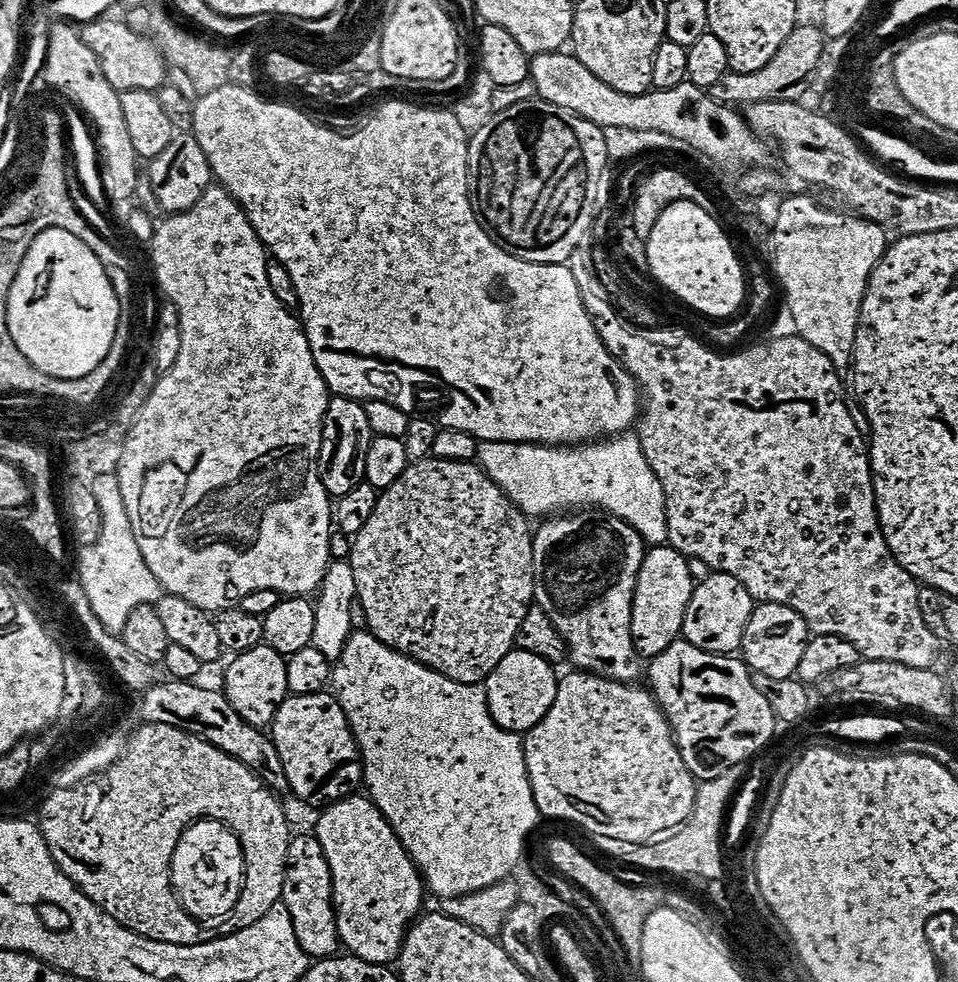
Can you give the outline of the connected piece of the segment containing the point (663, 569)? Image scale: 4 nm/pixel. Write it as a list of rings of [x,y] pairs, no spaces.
[[[652,546],[645,551],[644,561],[638,567],[640,573],[632,603],[632,637],[641,657],[654,658],[681,639],[686,606],[690,606],[694,587],[693,565],[687,556],[670,546]]]

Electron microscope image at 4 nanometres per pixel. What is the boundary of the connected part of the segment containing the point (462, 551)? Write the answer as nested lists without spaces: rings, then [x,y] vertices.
[[[435,458],[409,463],[406,474],[402,474],[402,478],[394,482],[394,486],[379,493],[370,522],[366,522],[366,526],[362,526],[360,533],[351,541],[350,563],[354,570],[354,582],[357,583],[356,599],[359,611],[364,611],[364,616],[368,619],[367,631],[378,637],[386,646],[404,653],[405,656],[411,656],[419,664],[425,664],[454,682],[483,685],[488,675],[502,662],[502,658],[506,658],[506,654],[516,648],[518,630],[526,614],[534,607],[537,590],[532,545],[534,528],[528,524],[531,524],[529,517],[510,502],[507,494],[485,474],[479,463],[446,462]]]

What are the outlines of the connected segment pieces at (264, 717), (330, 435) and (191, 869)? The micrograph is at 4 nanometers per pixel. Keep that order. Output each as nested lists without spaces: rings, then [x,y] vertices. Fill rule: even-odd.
[[[260,643],[248,652],[241,652],[228,668],[224,676],[222,691],[224,697],[238,710],[238,714],[250,726],[264,730],[275,722],[285,699],[290,695],[288,690],[288,662],[278,650],[269,648],[267,644]]]
[[[333,395],[328,401],[326,418],[322,426],[322,454],[320,455],[320,477],[329,496],[339,498],[350,494],[360,484],[365,483],[366,454],[374,435],[366,416],[364,404],[350,396]]]
[[[220,820],[192,824],[179,840],[172,864],[172,880],[181,903],[201,922],[218,922],[232,914],[244,892],[246,872],[241,840]]]

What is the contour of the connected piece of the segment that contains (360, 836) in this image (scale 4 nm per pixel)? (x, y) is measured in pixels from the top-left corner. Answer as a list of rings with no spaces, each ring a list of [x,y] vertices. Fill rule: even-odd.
[[[351,794],[329,803],[323,809],[314,835],[320,841],[332,875],[332,895],[336,905],[336,923],[340,927],[340,943],[351,955],[371,964],[391,965],[399,957],[410,931],[410,925],[421,915],[426,897],[424,877],[404,849],[400,835],[390,826],[379,808],[364,794]]]

